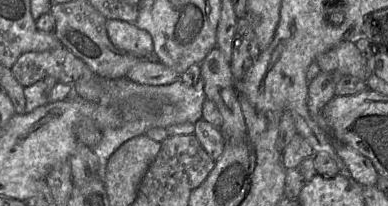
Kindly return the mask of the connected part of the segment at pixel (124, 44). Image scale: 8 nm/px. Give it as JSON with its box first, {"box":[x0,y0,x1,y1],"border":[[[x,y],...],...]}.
{"box":[105,19,153,58],"border":[[[108,19],[105,23],[107,36],[118,50],[139,58],[153,57],[151,35],[135,23]]]}

